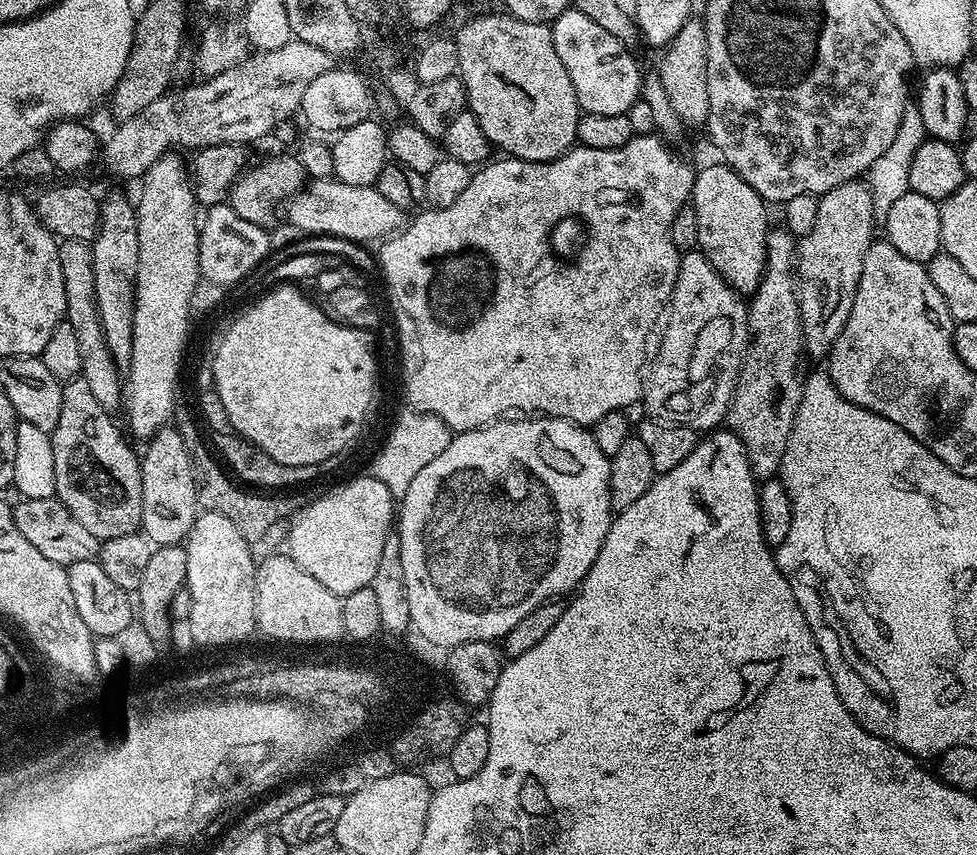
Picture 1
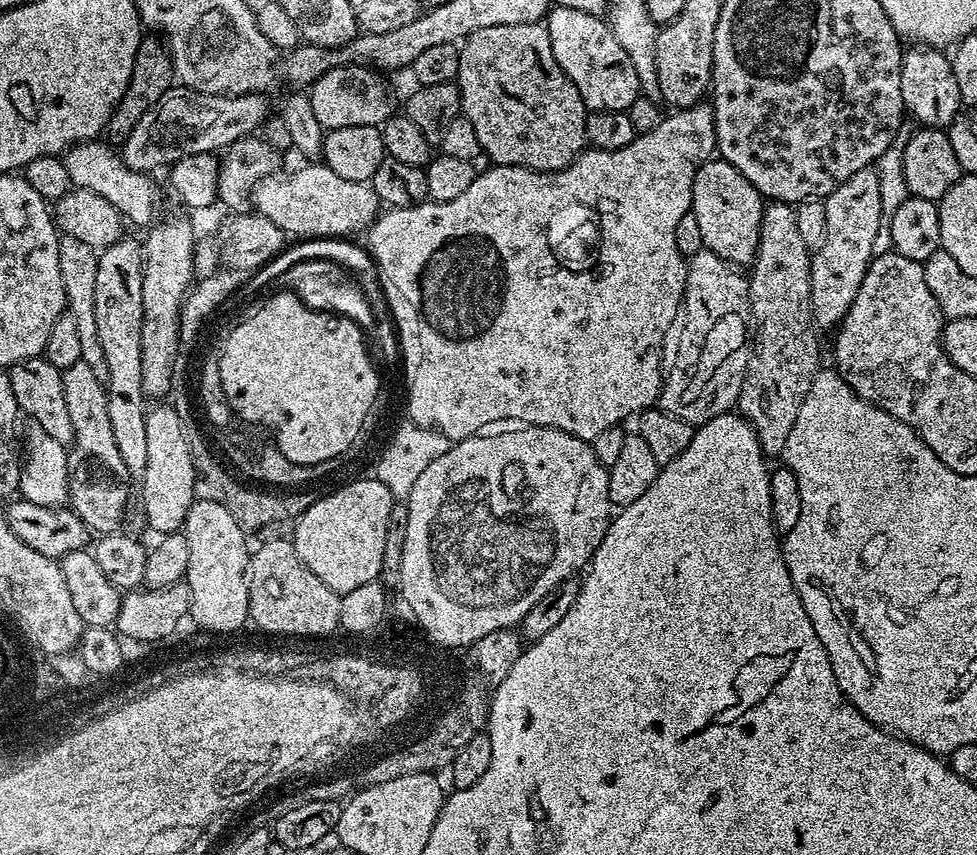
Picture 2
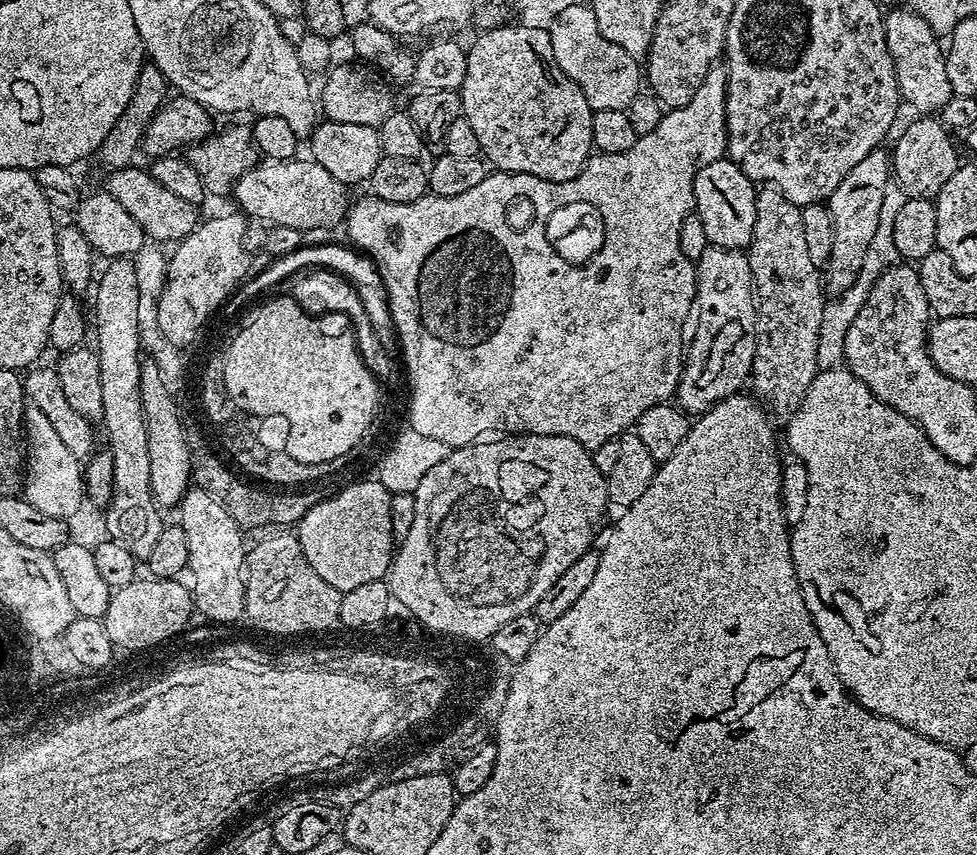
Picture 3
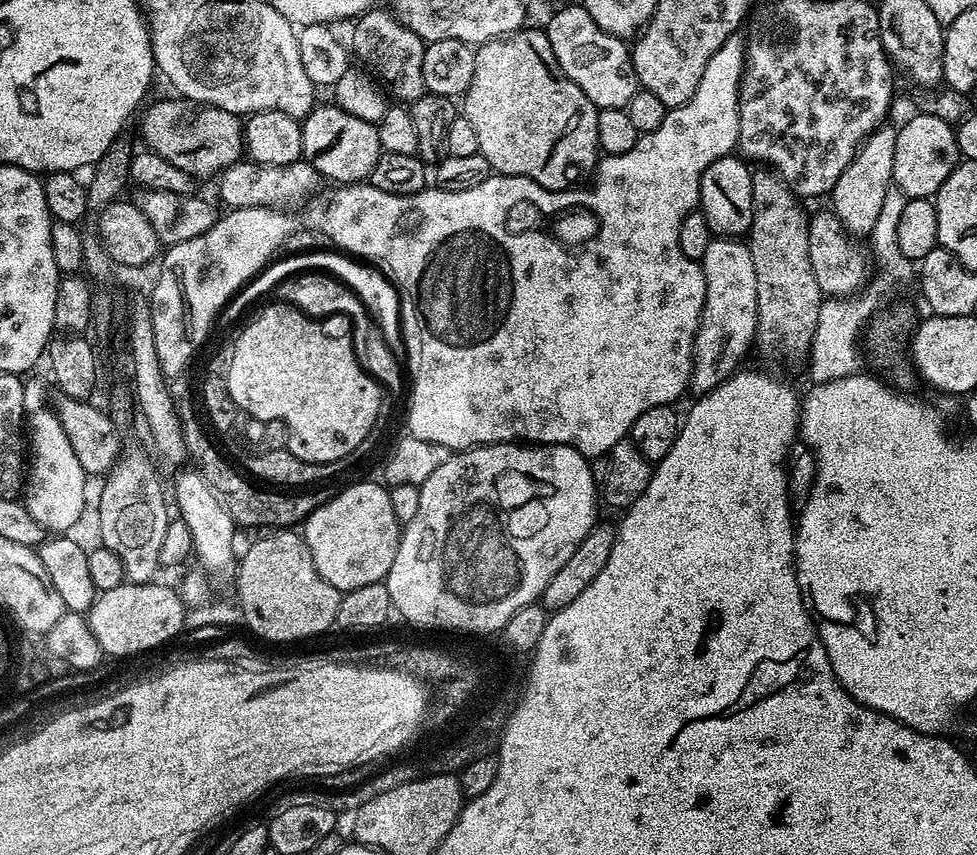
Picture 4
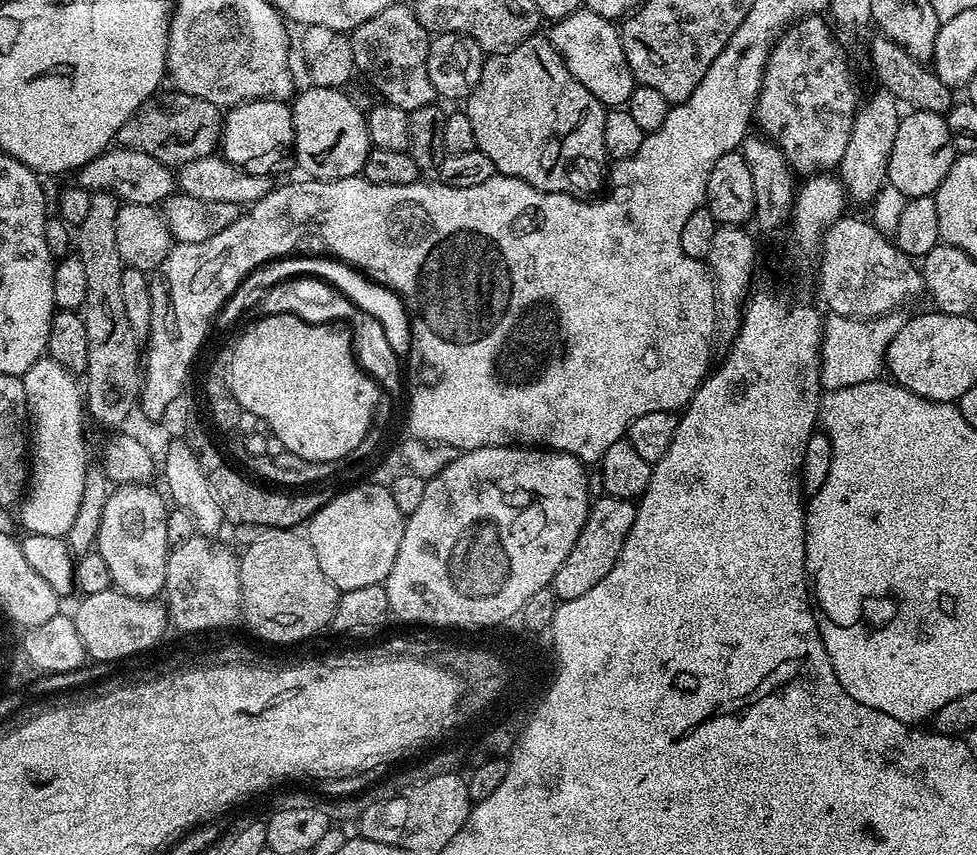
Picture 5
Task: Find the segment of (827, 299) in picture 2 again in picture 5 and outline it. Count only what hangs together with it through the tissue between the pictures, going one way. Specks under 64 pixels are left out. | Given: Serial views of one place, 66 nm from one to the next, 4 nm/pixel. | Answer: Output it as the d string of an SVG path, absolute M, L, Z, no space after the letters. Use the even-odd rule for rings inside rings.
M877 87L872 97L865 99L856 110L850 143L842 162L838 165L838 179L844 185L849 201L857 200L864 206L872 200L888 183L888 163L890 150L894 147L894 134L898 134L898 122L902 115L901 105L885 88Z

